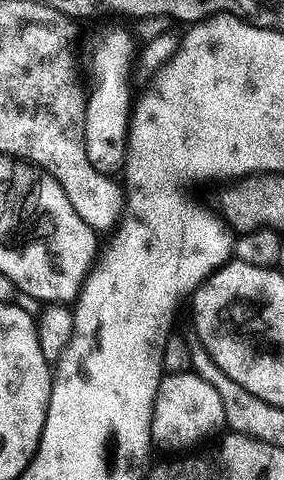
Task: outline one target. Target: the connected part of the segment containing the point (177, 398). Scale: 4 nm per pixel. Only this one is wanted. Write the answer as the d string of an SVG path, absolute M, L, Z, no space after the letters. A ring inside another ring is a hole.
M191 369L173 371L161 378L152 410L152 442L159 450L161 447L164 451L172 451L168 453L191 452L196 449L191 447L198 446L207 435L219 436L225 427L222 397L218 397L210 381L202 381Z

